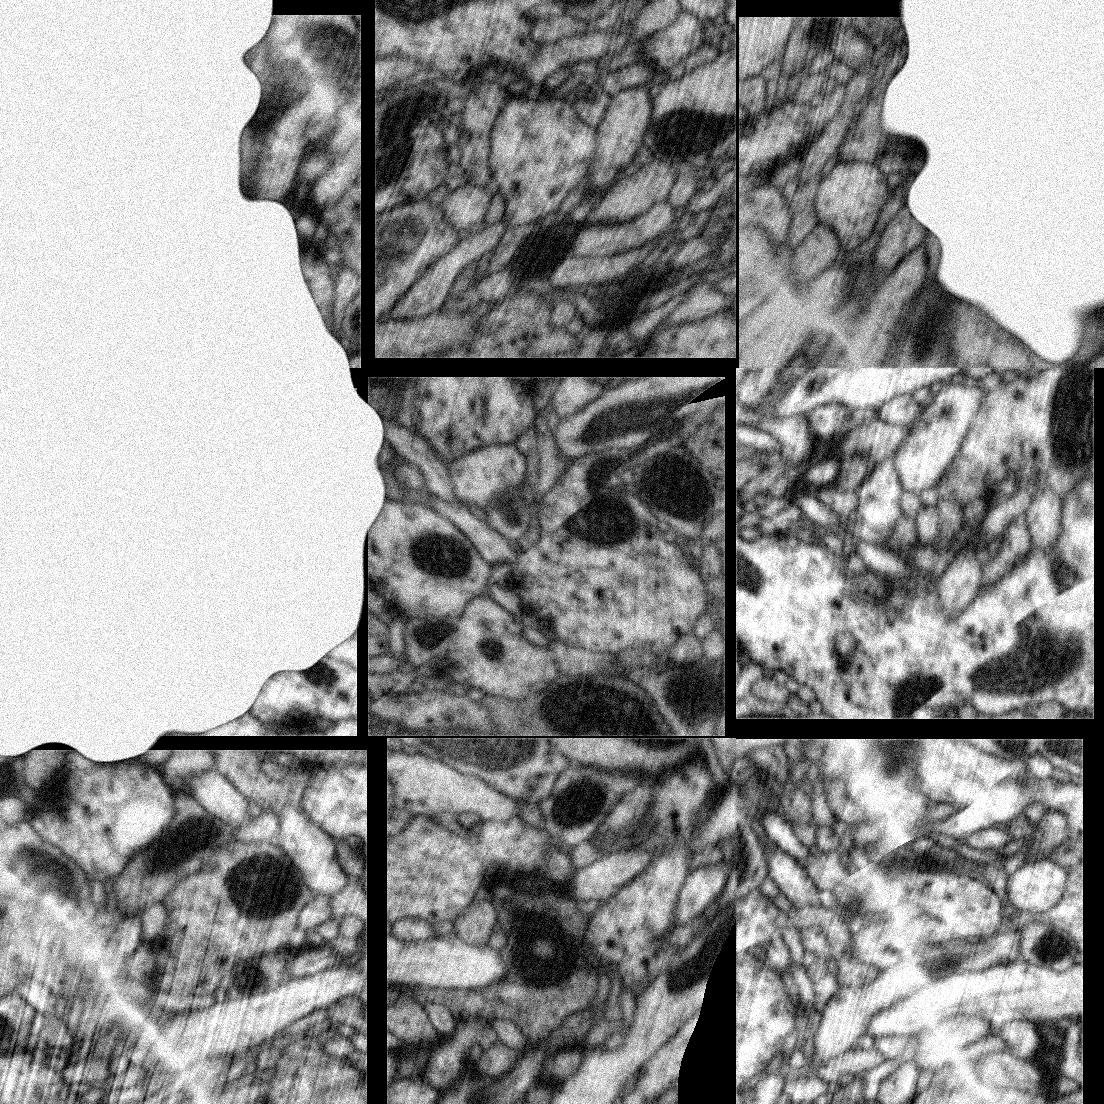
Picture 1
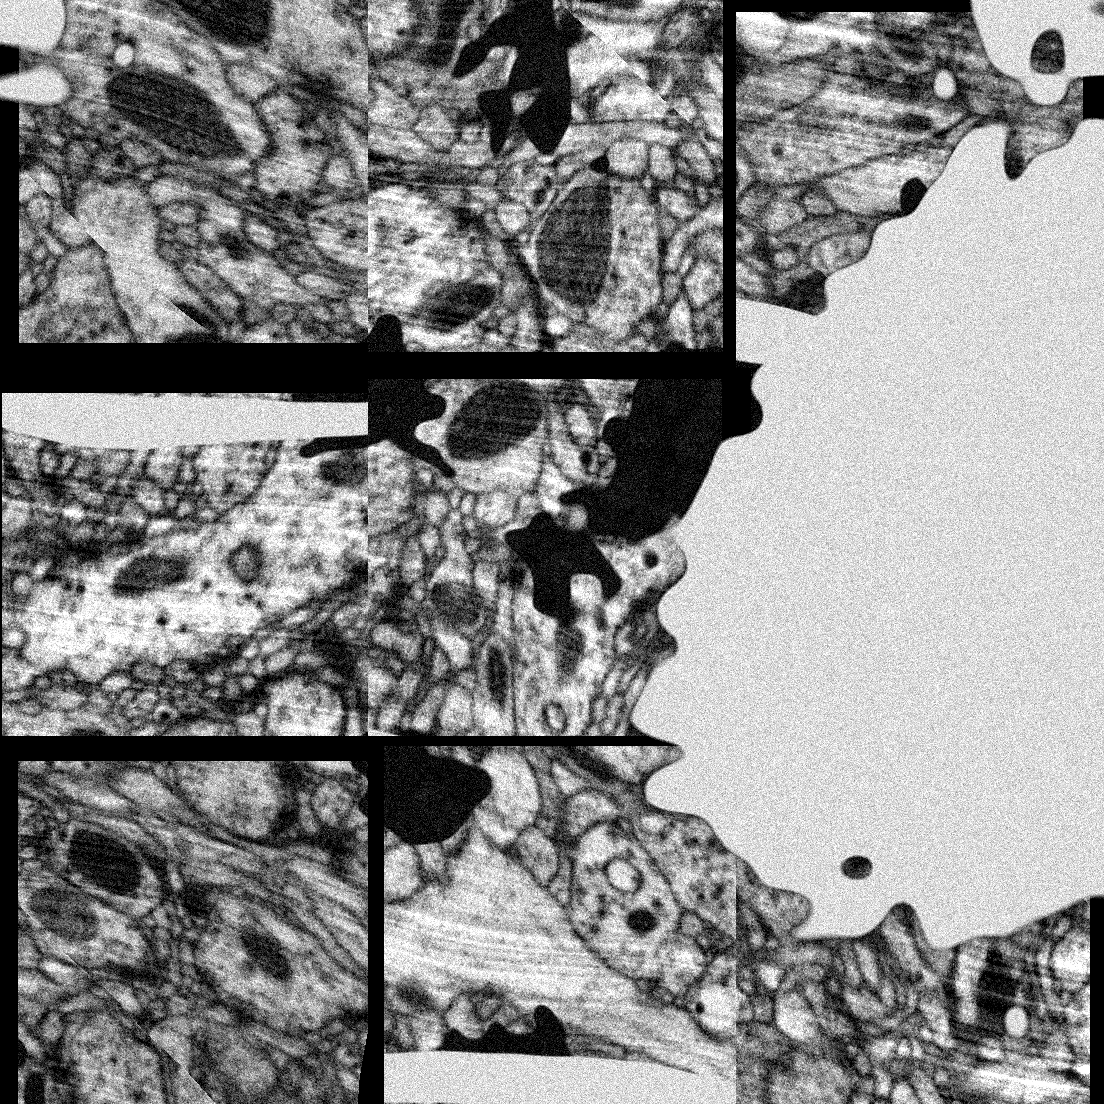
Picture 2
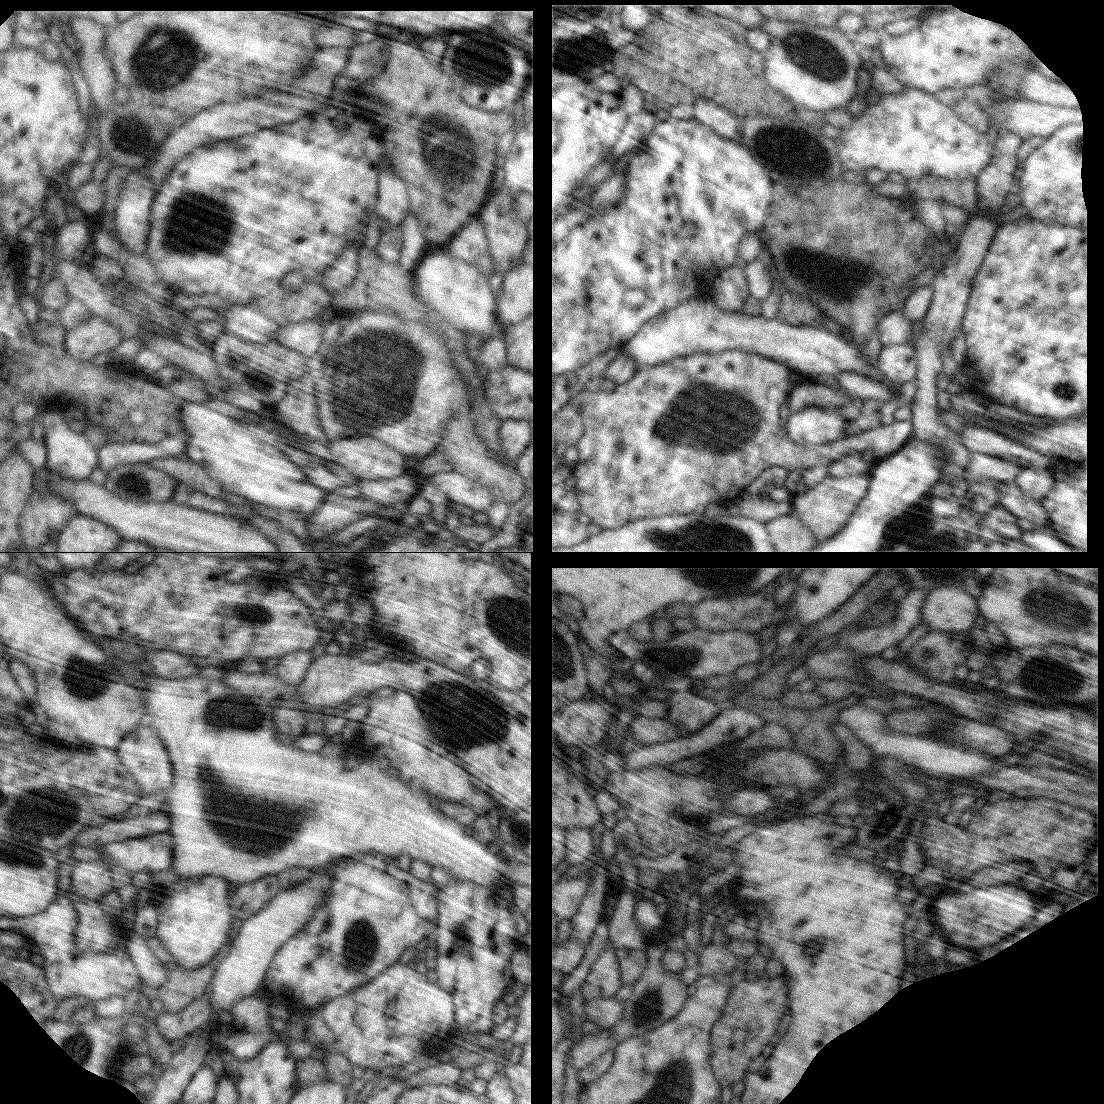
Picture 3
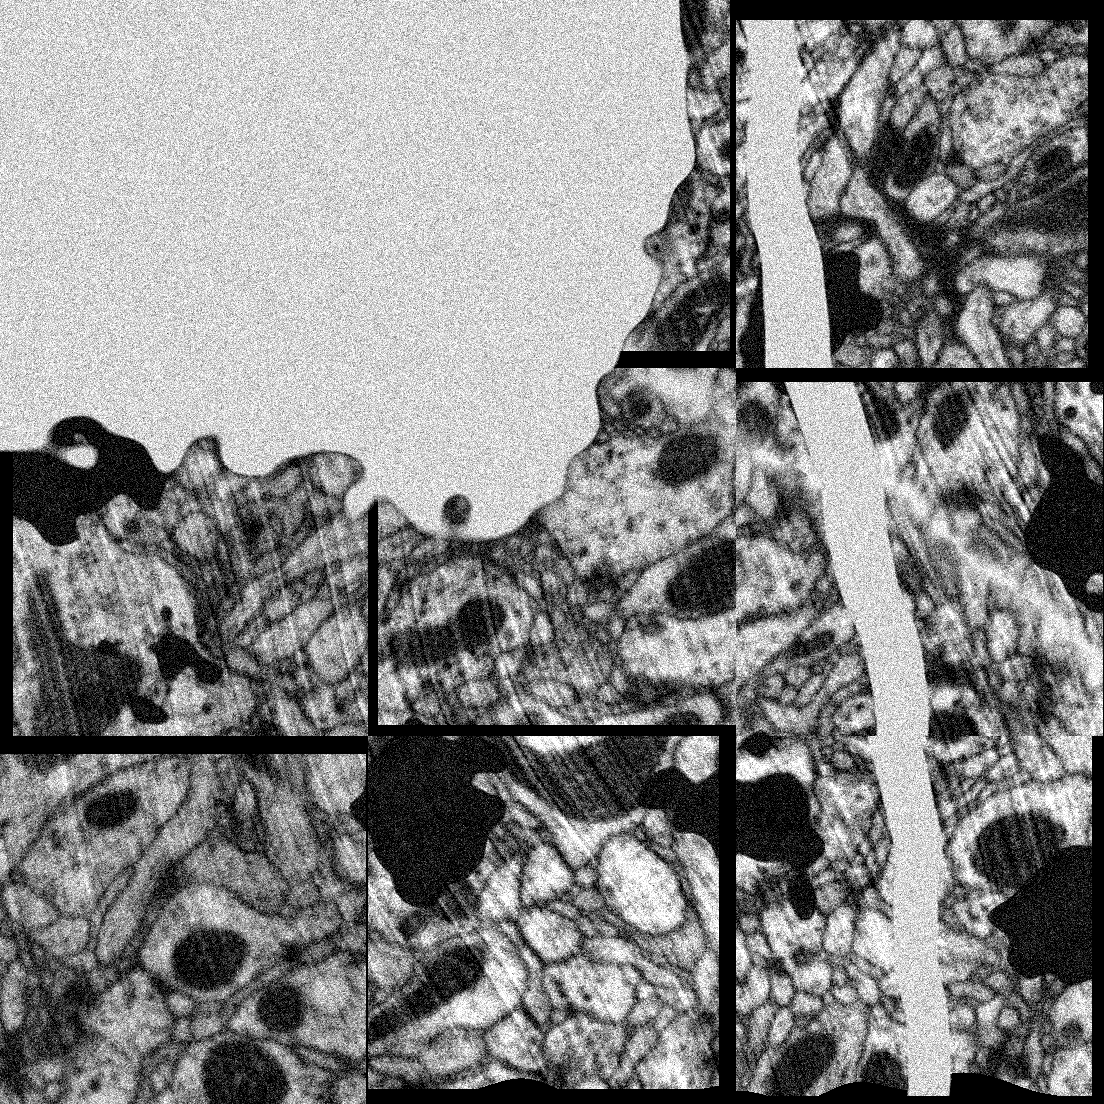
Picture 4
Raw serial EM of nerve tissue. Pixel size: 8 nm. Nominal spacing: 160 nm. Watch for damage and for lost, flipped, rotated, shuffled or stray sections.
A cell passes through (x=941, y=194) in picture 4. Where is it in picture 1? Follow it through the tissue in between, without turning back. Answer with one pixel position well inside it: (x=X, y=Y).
(x=465, y=206)

